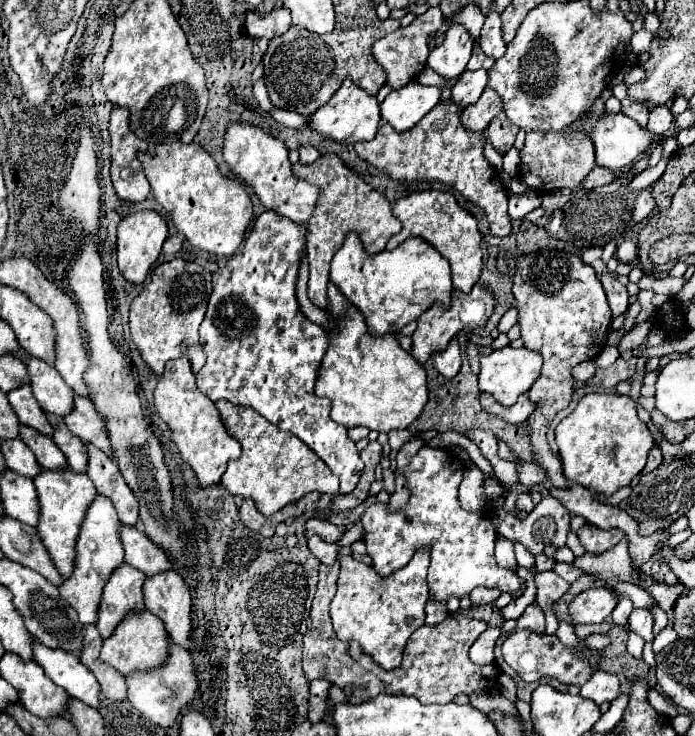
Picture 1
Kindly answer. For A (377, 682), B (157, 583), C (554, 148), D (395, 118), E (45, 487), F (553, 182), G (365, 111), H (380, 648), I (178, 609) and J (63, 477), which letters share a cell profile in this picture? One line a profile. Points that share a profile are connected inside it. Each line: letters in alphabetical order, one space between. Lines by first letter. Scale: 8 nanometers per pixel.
A
B I
C F
D
E J
G
H

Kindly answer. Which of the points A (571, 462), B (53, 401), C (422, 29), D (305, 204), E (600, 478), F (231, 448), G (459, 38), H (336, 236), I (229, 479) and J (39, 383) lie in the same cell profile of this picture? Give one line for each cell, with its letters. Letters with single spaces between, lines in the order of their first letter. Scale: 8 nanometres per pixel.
A E
B J
C
D
F
G
H
I

